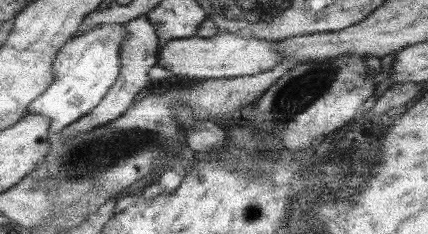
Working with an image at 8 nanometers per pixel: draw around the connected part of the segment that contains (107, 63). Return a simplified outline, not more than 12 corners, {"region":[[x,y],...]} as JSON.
{"region":[[126,24],[73,38],[29,114],[51,134],[91,115],[119,81]]}

